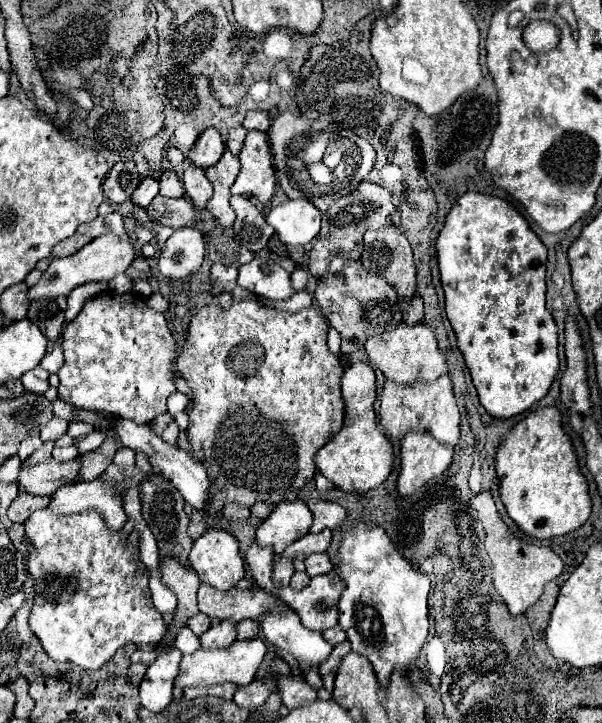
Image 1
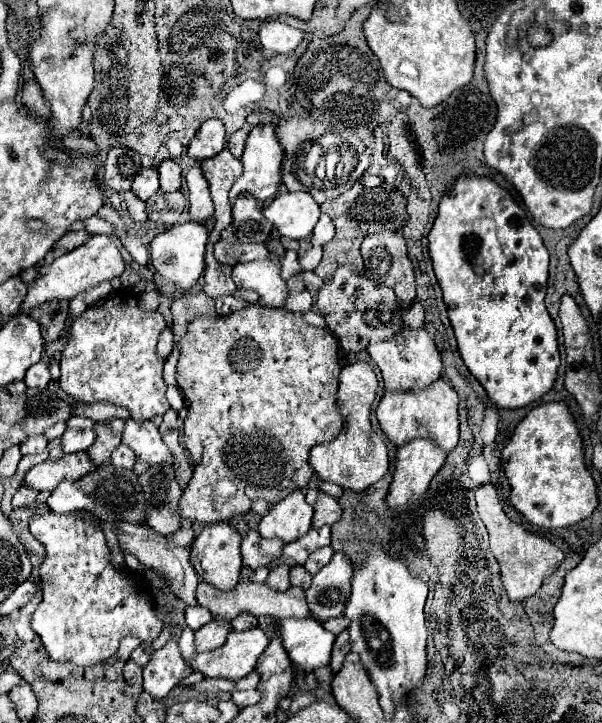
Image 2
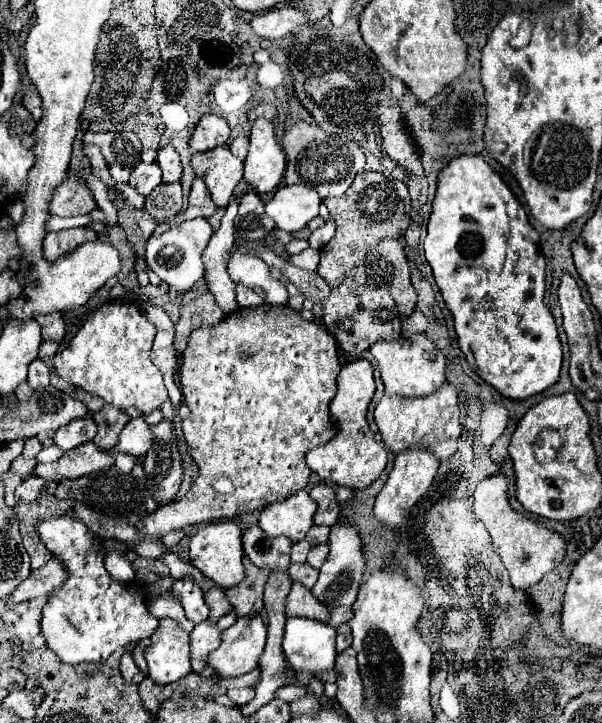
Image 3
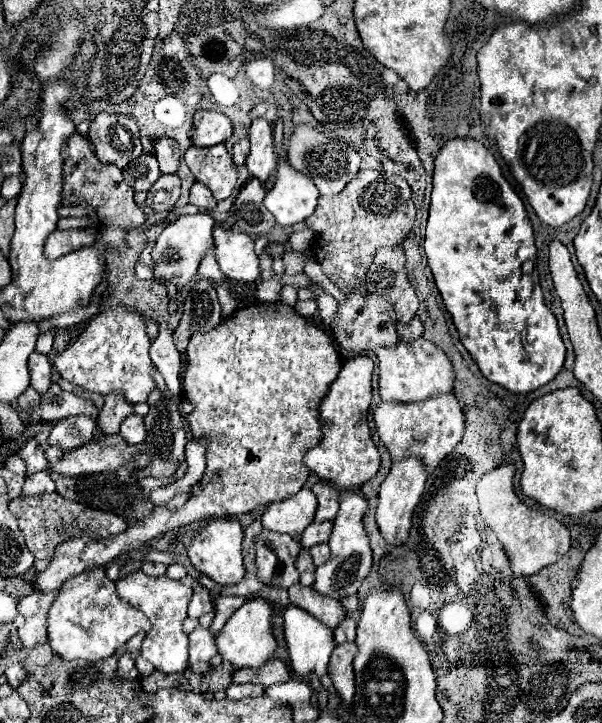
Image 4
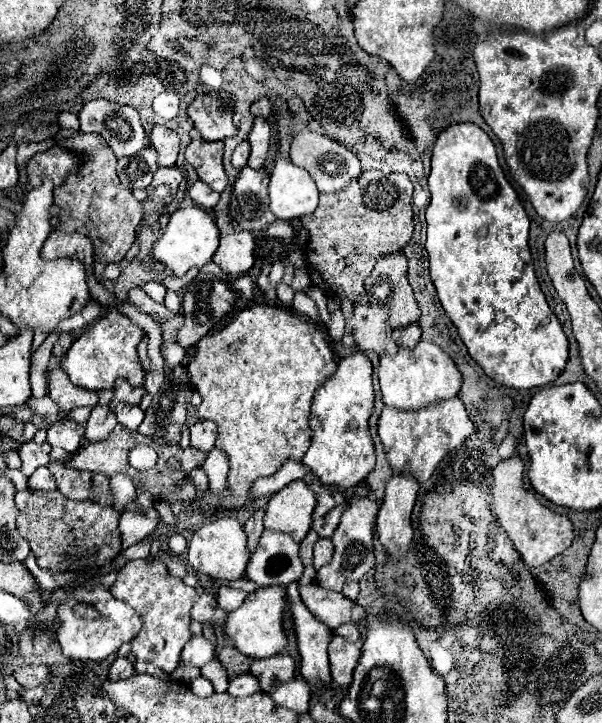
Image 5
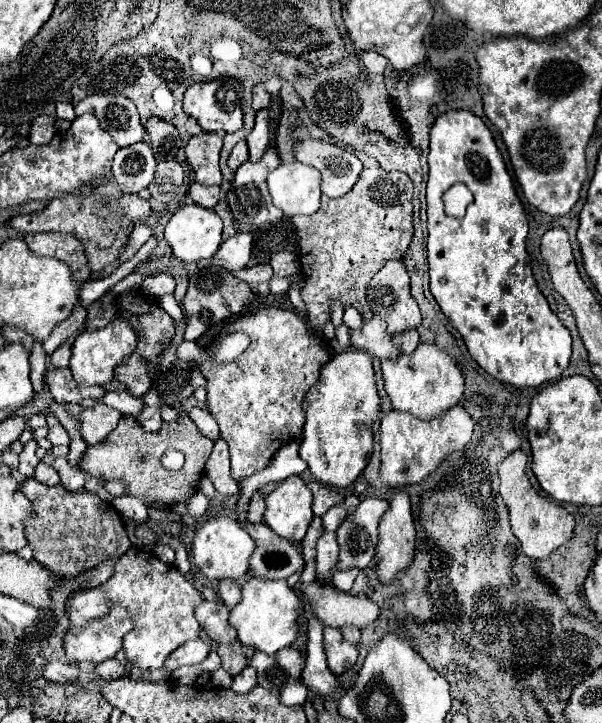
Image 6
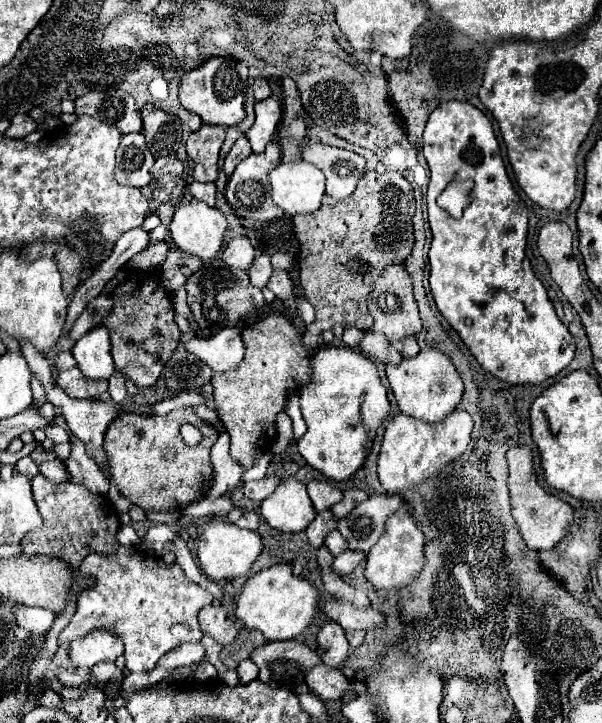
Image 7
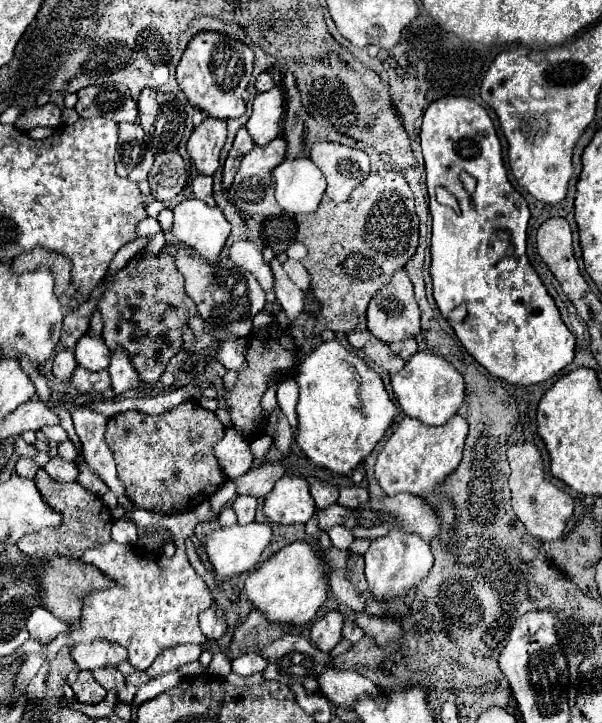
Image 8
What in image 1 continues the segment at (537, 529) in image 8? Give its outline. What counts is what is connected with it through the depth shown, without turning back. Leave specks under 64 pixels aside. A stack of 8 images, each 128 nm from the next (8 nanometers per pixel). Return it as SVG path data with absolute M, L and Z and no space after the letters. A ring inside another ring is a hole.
M480 492L480 494L472 496L470 504L478 512L478 518L482 520L484 530L486 530L486 542L484 542L484 546L486 546L488 556L492 558L494 588L498 590L498 594L508 604L508 610L512 612L512 616L524 614L526 608L530 608L540 598L540 594L544 590L544 584L548 584L550 580L554 580L562 572L564 562L550 548L526 544L524 540L516 538L512 534L512 530L502 522L502 518L500 518L500 514L496 510L496 504L494 504L490 492Z

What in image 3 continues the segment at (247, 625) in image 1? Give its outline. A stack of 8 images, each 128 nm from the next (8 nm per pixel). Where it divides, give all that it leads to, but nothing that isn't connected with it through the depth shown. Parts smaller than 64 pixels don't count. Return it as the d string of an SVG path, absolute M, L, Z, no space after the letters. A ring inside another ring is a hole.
M246 568L244 582L226 590L226 598L232 602L238 616L258 614L264 608L262 592L264 592L264 584L268 580L268 574L270 574L268 570Z

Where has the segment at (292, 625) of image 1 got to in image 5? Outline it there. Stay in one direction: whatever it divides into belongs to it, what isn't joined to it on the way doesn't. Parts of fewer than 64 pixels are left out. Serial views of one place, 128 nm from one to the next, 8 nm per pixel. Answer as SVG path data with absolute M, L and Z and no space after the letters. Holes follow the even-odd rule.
M290 582L286 586L286 596L290 600L290 610L296 624L298 650L302 656L300 674L310 684L330 684L330 668L328 668L328 642L332 630L318 622L314 614L302 604L298 596L298 582Z

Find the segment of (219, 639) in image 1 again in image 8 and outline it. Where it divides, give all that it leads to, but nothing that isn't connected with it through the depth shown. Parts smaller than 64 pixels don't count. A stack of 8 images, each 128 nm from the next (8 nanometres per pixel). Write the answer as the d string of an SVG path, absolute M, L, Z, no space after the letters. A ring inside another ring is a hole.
M180 644L180 646L168 648L154 660L154 664L146 670L146 674L150 678L158 678L168 672L178 672L180 666L198 660L200 654L202 654L202 646L196 646L196 644Z

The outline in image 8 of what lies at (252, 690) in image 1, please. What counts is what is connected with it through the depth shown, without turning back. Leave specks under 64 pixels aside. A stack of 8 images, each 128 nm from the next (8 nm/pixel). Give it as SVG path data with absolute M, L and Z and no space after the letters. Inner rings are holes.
M244 654L232 660L232 672L240 676L252 676L256 672L262 672L268 666L268 660L260 654Z

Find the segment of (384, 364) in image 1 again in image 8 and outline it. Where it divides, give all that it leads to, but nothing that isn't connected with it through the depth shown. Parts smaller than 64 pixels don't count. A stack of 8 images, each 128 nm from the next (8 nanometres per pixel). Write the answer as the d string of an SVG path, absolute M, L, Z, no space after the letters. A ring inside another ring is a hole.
M416 352L406 366L392 376L394 396L406 416L420 420L426 426L442 426L448 422L464 402L464 378L444 358L432 352Z

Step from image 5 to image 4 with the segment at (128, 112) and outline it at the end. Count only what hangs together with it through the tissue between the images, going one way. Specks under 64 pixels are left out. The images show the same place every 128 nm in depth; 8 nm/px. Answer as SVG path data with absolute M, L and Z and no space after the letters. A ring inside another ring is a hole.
M100 112L90 120L88 136L96 146L96 156L118 168L128 166L142 154L140 130L136 120L126 114Z

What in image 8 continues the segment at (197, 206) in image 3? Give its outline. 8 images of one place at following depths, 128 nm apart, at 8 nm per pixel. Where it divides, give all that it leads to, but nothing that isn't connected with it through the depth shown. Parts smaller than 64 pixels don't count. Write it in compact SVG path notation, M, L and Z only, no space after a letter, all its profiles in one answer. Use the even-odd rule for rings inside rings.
M196 176L192 182L192 192L198 200L206 202L208 206L214 206L214 198L212 198L212 176Z

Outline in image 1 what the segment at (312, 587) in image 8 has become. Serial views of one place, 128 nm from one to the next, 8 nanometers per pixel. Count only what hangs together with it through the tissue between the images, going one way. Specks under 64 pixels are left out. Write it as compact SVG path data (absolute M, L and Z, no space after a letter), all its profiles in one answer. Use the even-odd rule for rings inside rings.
M260 638L236 640L232 646L228 646L224 650L200 648L190 656L182 656L176 686L178 688L196 688L196 686L212 686L212 684L224 684L224 682L246 686L254 680L254 674L260 668L264 654L266 654L266 644Z

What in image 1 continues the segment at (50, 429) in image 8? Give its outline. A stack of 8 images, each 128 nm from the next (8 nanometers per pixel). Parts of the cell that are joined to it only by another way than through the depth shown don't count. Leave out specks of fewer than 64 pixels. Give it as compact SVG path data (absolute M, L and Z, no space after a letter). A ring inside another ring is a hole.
M92 432L92 434L88 434L88 436L80 436L80 438L76 438L76 448L78 448L78 452L80 454L84 454L84 452L92 452L92 450L96 450L100 444L104 442L104 434L102 432Z

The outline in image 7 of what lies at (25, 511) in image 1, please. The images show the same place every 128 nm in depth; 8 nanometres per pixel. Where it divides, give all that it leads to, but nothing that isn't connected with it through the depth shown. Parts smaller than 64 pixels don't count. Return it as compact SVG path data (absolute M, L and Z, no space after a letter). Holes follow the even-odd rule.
M58 458L42 462L38 468L40 468L40 474L44 474L44 476L46 476L50 482L54 482L54 484L62 484L62 482L68 480L66 464L64 464L62 460L58 460Z

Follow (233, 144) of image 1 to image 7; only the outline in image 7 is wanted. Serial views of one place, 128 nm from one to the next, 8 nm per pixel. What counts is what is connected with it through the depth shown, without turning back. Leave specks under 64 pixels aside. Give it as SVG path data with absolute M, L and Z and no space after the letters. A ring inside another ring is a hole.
M246 136L238 138L238 140L236 140L236 144L232 146L232 150L228 152L226 160L224 160L224 168L222 168L222 170L226 172L226 176L232 176L232 172L236 170L236 164L238 164L240 160L248 158L250 154L252 154L252 148L250 148L250 144L248 144Z

